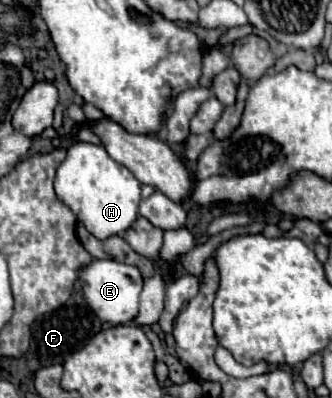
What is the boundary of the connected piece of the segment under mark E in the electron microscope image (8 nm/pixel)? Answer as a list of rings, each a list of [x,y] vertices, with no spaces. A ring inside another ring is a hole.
[[[93,259],[91,263],[79,267],[77,275],[79,281],[83,281],[85,301],[101,321],[119,325],[135,319],[139,311],[139,293],[143,289],[141,271],[135,265],[127,265],[115,259]]]

